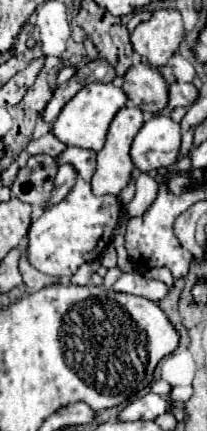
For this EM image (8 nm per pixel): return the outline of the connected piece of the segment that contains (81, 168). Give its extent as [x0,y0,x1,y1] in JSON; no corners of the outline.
[29,148,121,276]

